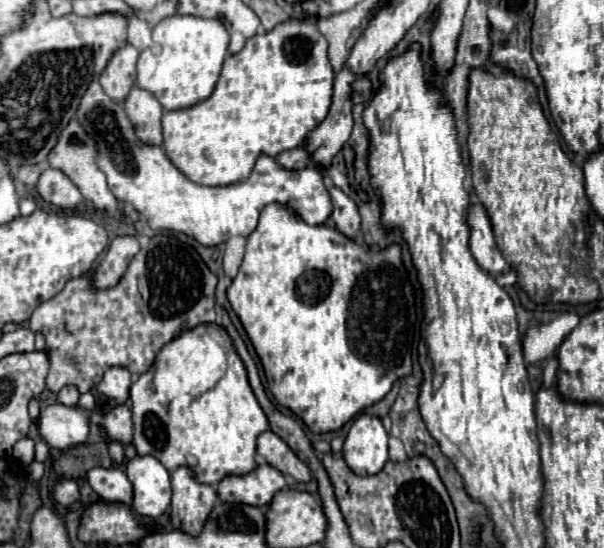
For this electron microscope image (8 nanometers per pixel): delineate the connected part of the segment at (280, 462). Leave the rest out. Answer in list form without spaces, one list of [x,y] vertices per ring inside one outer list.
[[[264,431],[260,437],[258,437],[258,445],[256,445],[256,451],[272,465],[276,467],[282,475],[290,475],[294,477],[296,481],[310,481],[312,475],[310,475],[310,469],[296,457],[296,453],[272,431]]]

